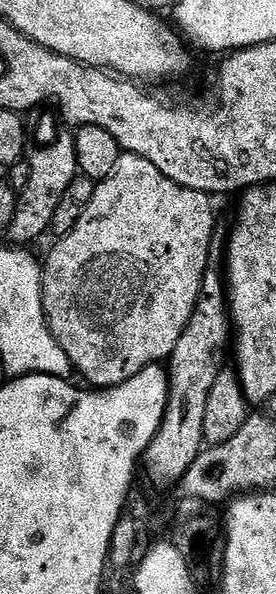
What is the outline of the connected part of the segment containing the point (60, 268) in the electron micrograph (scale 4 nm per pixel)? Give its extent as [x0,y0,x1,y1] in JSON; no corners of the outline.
[41,151,217,390]

